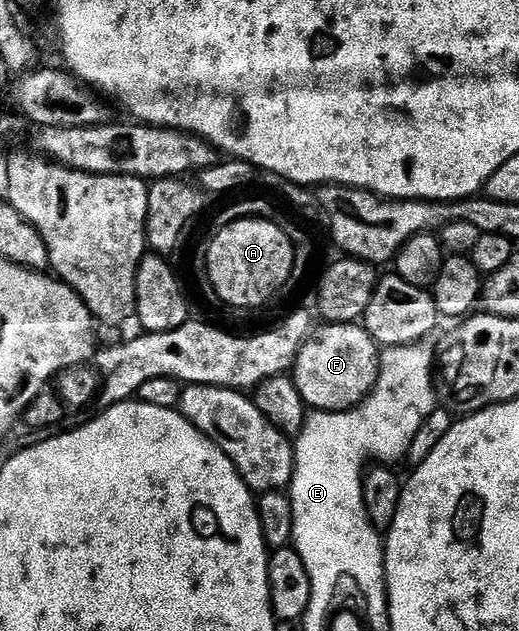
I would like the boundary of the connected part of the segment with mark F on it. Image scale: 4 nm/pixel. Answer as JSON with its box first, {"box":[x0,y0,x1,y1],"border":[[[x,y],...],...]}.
{"box":[293,323,380,412],"border":[[[362,323],[316,327],[295,355],[293,379],[308,409],[317,412],[348,412],[371,395],[379,377],[380,345]]]}

